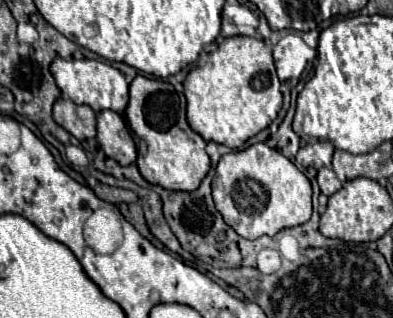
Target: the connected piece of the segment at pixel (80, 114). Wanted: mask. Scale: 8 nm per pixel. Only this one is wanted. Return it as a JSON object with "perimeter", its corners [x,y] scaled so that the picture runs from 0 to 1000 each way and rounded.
{"perimeter":[[[150,308],[135,327],[135,377],[196,440],[242,434],[242,352],[226,333],[196,333],[176,308]]]}

